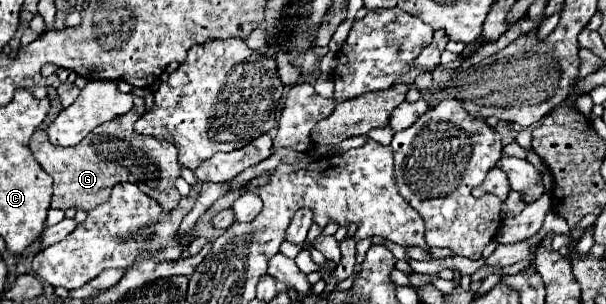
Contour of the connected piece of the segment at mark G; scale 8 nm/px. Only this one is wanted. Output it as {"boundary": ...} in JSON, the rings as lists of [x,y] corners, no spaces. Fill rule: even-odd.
{"boundary":[[[133,107],[129,113],[115,117],[109,123],[99,125],[99,129],[93,129],[79,145],[75,147],[57,147],[49,141],[39,143],[39,131],[31,137],[31,153],[35,161],[55,179],[53,183],[53,209],[81,209],[91,211],[97,205],[105,203],[111,195],[111,189],[121,183],[129,181],[135,183],[143,193],[157,199],[163,211],[171,211],[177,207],[181,195],[175,189],[175,181],[181,177],[181,167],[177,161],[177,147],[169,141],[157,141],[153,137],[145,137],[133,131],[135,121],[145,113],[145,107]],[[123,141],[139,141],[139,145],[125,145]]]}

